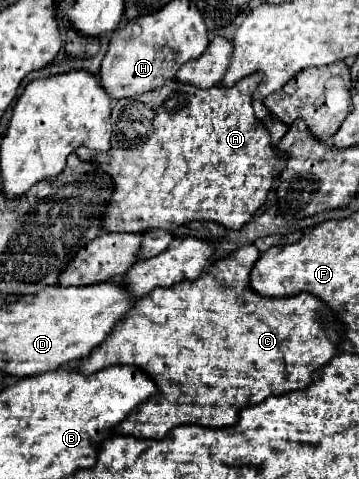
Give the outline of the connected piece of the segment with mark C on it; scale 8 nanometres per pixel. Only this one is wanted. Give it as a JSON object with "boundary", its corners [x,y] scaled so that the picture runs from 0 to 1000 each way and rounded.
{"boundary":[[[685,522],[674,530],[635,530],[630,539],[613,539],[596,551],[585,551],[579,559],[568,559],[568,568],[546,585],[507,585],[474,601],[429,601],[418,614],[407,614],[401,622],[384,622],[373,630],[373,647],[362,647],[362,656],[351,656],[351,664],[340,664],[340,672],[329,672],[329,681],[318,681],[318,693],[306,693],[306,706],[295,706],[295,714],[284,714],[284,722],[262,727],[262,735],[251,735],[240,747],[228,747],[228,756],[212,768],[228,781],[262,781],[262,777],[290,772],[318,760],[357,760],[357,764],[373,764],[373,768],[396,772],[401,781],[412,781],[440,806],[440,818],[429,827],[418,827],[407,839],[396,839],[329,889],[312,894],[318,902],[345,906],[345,910],[373,910],[373,914],[451,919],[479,894],[507,889],[507,885],[552,885],[568,894],[630,894],[663,877],[663,864],[680,848],[719,843],[719,839],[741,835],[747,827],[774,827],[774,823],[797,823],[797,818],[864,806],[869,781],[886,768],[897,768],[908,756],[919,756],[919,747],[942,731],[936,722],[942,722],[942,706],[953,701],[953,681],[936,672],[936,664],[919,656],[919,647],[897,630],[886,630],[886,622],[869,614],[830,614],[813,622],[758,622],[752,626],[752,622],[735,622],[735,618],[719,618],[713,610],[702,610],[691,589],[696,589],[696,564],[702,564],[708,547],[719,543],[719,534],[724,534],[719,522]]]}

